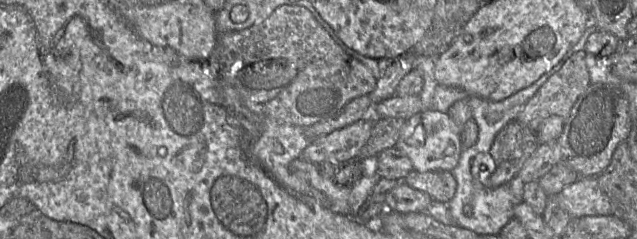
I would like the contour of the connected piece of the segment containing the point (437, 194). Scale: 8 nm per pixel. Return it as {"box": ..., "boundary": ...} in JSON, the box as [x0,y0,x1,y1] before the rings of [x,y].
{"box":[403,170,457,203],"boundary":[[[416,170],[407,174],[403,182],[410,187],[427,193],[433,200],[447,203],[453,198],[457,188],[457,182],[450,171],[426,171]]]}

